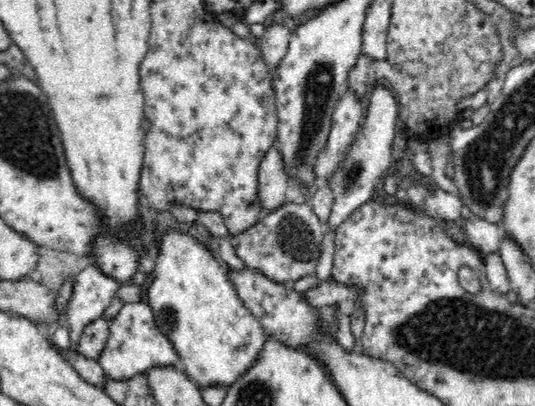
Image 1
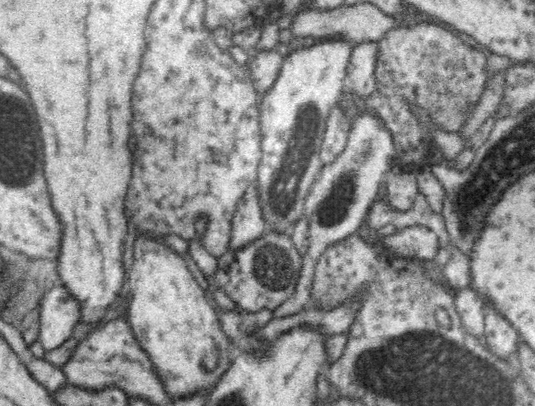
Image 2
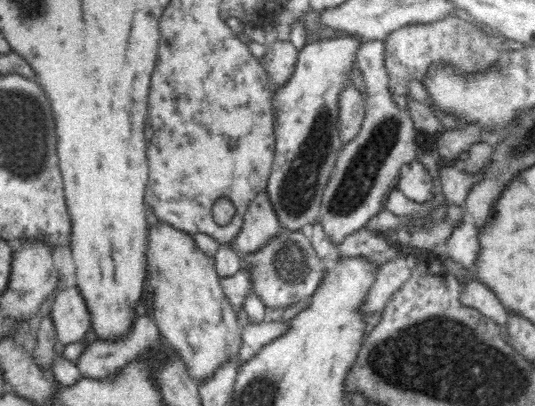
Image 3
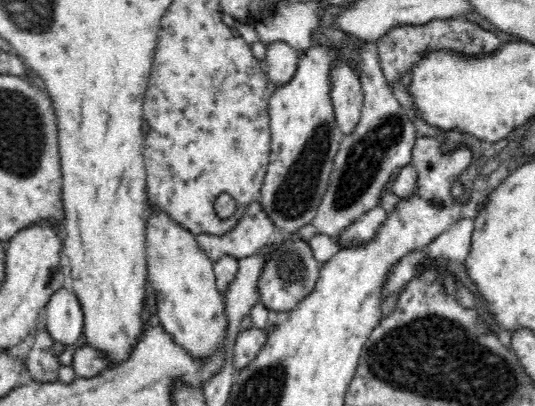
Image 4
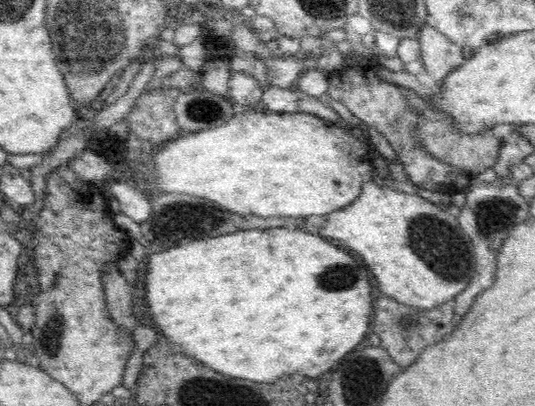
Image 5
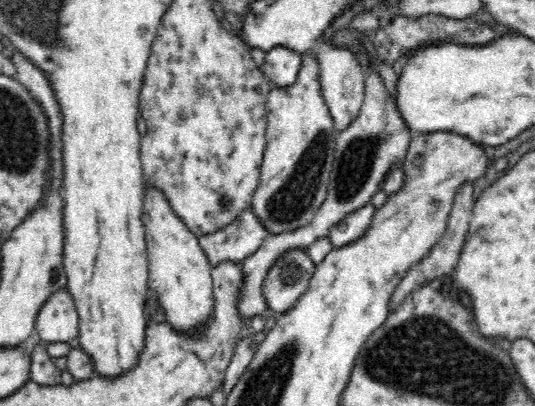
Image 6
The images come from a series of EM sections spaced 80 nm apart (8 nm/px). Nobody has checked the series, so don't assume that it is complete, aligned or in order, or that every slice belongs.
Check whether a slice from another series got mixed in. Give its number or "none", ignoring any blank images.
5

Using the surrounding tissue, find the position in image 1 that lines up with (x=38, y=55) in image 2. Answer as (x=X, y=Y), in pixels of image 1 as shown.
(x=46, y=43)

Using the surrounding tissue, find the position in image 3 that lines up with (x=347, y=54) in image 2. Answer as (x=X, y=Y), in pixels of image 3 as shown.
(x=363, y=45)

